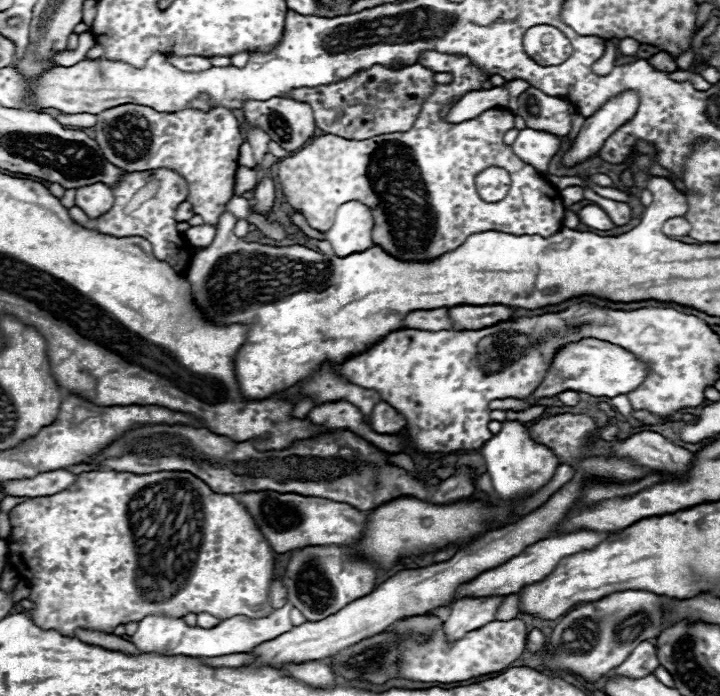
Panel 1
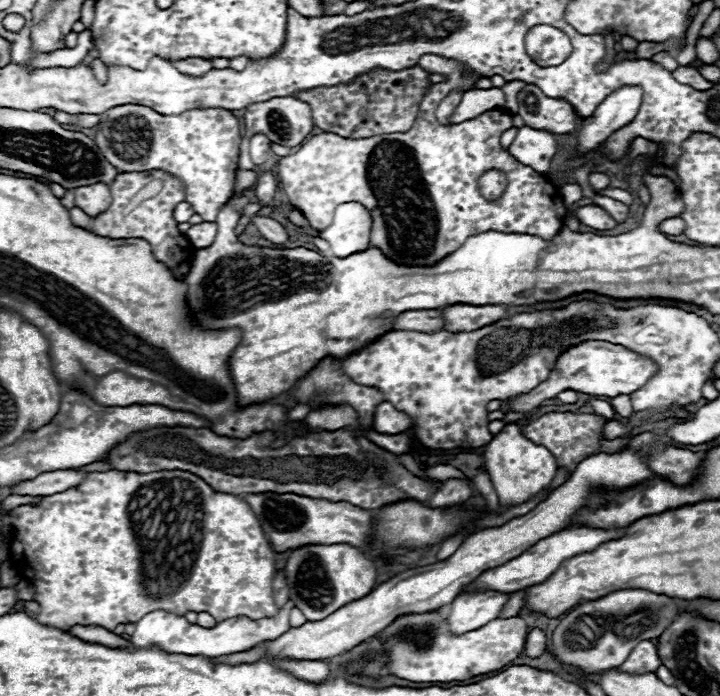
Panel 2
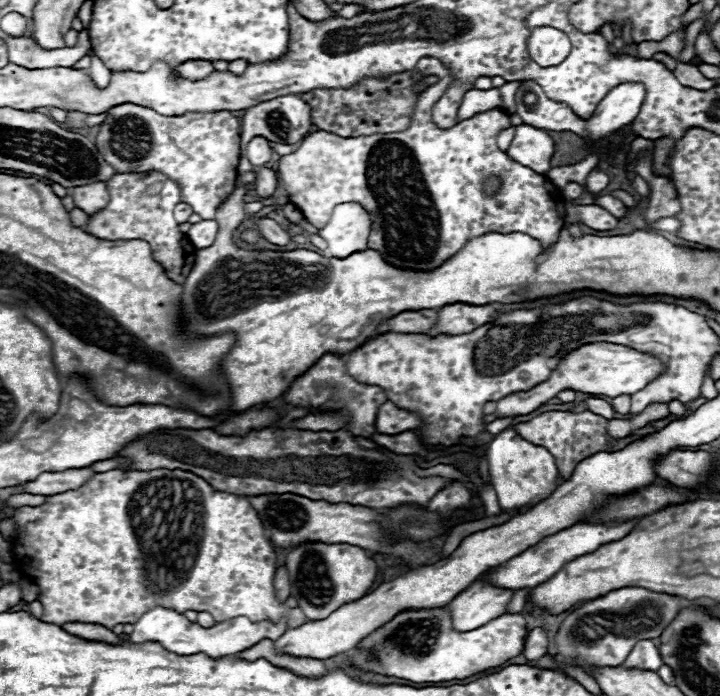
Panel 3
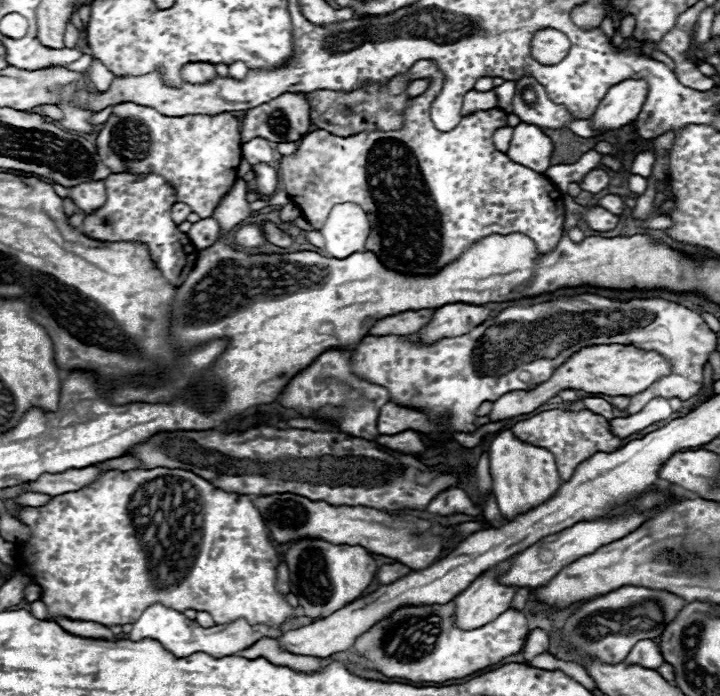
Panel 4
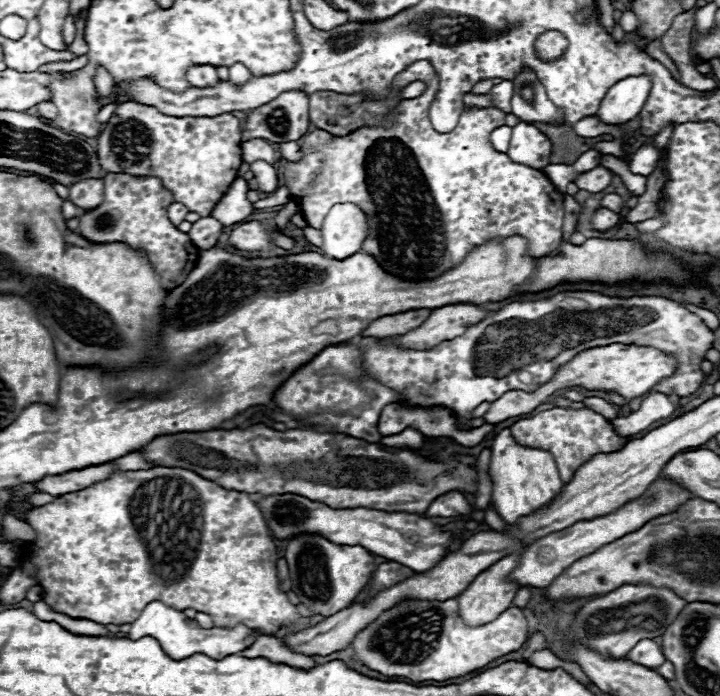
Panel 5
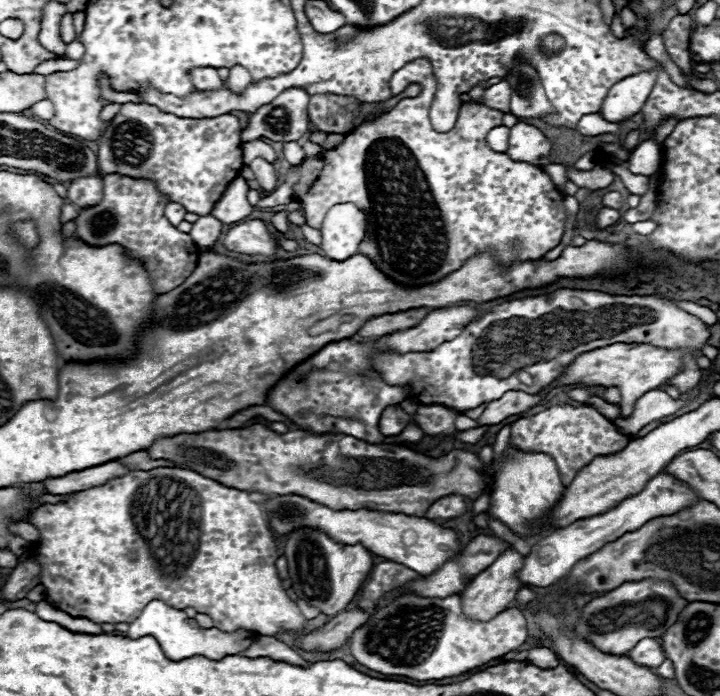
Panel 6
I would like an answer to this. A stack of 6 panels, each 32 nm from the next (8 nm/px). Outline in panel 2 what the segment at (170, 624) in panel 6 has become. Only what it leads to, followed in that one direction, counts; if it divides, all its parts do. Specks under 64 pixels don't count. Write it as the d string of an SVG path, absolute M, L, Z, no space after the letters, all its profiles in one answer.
M288 602L276 618L250 620L246 616L236 616L236 618L218 622L214 628L202 628L198 624L190 624L184 616L176 616L172 612L166 612L166 610L154 610L154 612L148 612L144 618L140 618L136 622L136 630L130 636L130 642L136 644L136 646L156 644L156 646L160 646L162 650L166 650L170 654L184 654L184 656L204 654L208 658L228 656L228 654L250 650L256 644L260 644L264 640L278 638L284 630L290 630L290 624L288 624L288 610L290 608L292 608L292 604Z

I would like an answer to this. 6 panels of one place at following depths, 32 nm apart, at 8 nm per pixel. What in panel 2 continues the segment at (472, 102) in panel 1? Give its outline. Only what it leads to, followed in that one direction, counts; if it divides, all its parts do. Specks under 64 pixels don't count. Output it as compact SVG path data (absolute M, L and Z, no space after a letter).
M490 88L490 90L468 90L464 92L454 116L452 116L452 122L462 122L462 120L468 120L468 118L474 118L486 110L492 110L492 108L502 108L504 106L504 92L500 88Z

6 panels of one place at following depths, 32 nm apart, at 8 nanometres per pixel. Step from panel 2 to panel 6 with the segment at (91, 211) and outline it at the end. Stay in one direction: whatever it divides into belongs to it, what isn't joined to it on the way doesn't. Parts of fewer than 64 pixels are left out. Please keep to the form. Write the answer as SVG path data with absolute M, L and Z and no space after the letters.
M84 176L76 178L72 182L64 184L68 190L66 200L72 204L84 208L84 206L94 206L102 200L102 176Z

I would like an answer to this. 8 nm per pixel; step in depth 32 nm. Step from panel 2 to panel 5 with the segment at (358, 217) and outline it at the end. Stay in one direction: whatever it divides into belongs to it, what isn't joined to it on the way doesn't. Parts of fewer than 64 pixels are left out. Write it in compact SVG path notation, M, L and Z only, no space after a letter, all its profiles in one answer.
M336 204L328 212L320 232L324 238L324 254L328 258L344 260L360 252L360 246L368 236L368 220L356 204Z

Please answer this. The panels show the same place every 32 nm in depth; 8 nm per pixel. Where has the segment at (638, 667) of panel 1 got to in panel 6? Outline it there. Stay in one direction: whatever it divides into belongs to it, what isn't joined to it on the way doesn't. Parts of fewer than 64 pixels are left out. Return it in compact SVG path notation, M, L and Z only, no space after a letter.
M642 638L630 652L628 658L632 658L632 662L640 664L640 666L648 666L648 668L658 668L664 662L664 650L662 644L656 638Z

